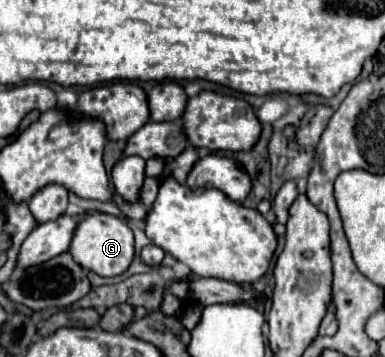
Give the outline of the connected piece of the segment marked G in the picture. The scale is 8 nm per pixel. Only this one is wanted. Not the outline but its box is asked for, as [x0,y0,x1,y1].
[69,212,135,276]

